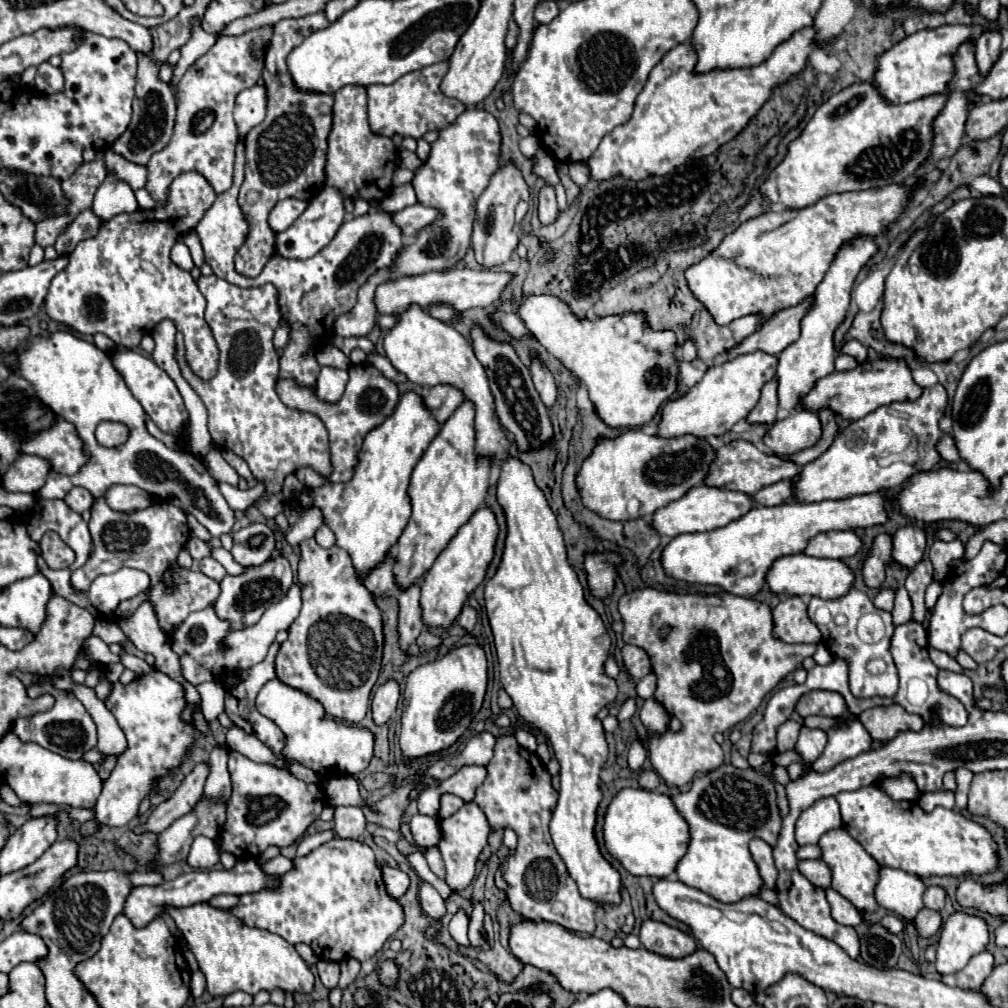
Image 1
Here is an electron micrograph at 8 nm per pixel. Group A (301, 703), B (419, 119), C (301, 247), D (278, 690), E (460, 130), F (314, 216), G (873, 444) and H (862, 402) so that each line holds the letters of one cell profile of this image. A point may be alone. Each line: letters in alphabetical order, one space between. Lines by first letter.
A D
B
C F
E
G
H

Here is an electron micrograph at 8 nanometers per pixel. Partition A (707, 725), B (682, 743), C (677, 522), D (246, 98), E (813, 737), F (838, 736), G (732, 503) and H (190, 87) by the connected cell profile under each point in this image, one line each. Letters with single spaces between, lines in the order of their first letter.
A B
C G
D
E
F
H

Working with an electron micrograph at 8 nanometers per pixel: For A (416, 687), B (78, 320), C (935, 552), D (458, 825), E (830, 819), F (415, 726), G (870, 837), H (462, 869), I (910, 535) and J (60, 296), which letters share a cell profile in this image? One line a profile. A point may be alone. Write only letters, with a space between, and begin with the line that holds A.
A F
B J
C
D H
E
G
I

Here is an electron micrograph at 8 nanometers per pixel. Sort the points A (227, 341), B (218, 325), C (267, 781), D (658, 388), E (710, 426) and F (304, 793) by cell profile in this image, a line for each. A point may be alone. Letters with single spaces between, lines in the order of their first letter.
A B
C F
D
E

